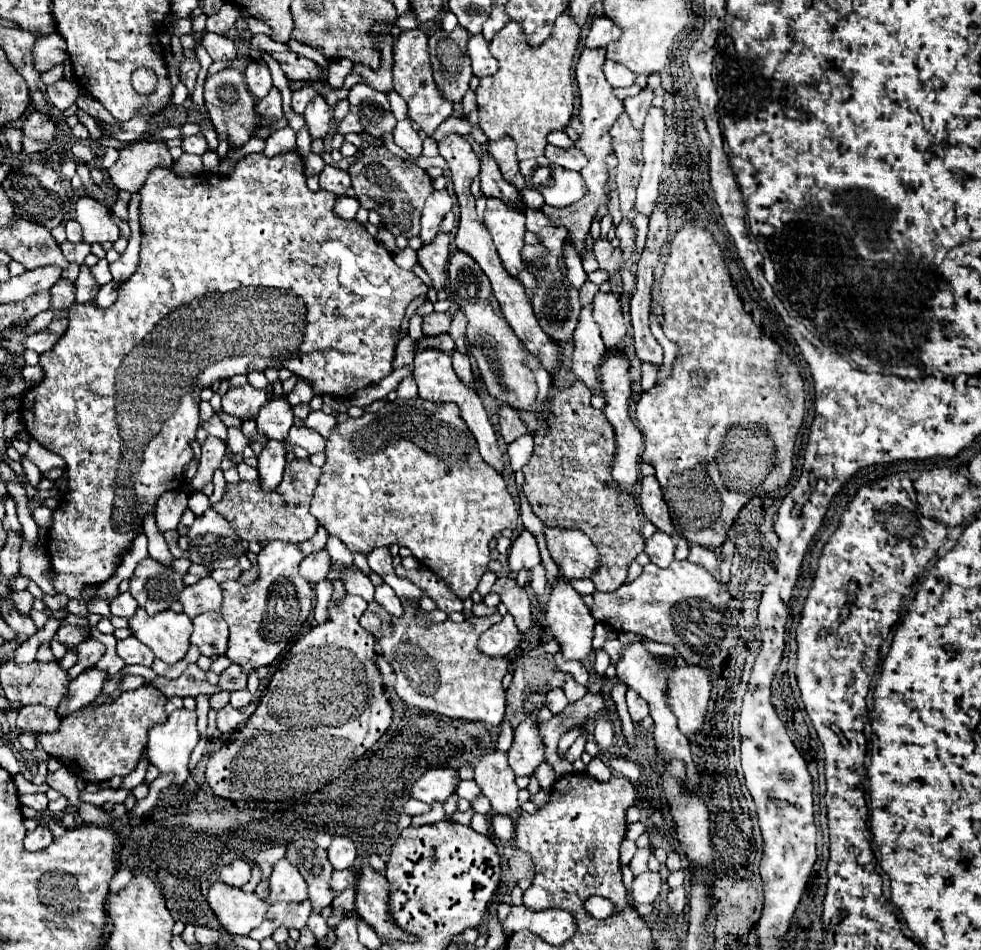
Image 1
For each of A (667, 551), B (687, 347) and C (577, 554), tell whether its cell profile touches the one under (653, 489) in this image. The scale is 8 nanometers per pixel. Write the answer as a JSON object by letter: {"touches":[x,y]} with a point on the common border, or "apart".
{"A":{"touches":[665,532]},"B":{"touches":[666,503]},"C":"apart"}

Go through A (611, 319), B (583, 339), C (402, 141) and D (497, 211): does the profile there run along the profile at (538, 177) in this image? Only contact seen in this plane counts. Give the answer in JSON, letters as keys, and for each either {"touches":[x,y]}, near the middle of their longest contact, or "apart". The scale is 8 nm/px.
{"A":"apart","B":"apart","C":"apart","D":"apart"}

